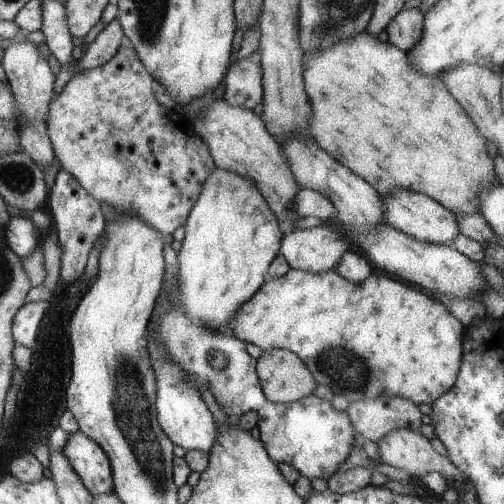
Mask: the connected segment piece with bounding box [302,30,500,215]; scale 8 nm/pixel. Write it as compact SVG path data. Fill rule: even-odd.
M365 30L362 33L354 35L351 39L344 39L336 43L332 48L322 50L314 58L304 62L304 84L306 84L306 94L312 104L312 120L309 122L308 136L313 138L314 142L320 145L322 150L331 154L342 166L351 170L354 174L363 178L370 186L373 186L378 194L388 195L393 189L408 189L412 192L422 193L429 196L432 200L439 202L455 215L470 214L479 212L479 194L483 187L489 183L500 182L494 169L494 159L486 151L486 139L481 135L478 127L472 122L472 119L465 114L465 110L456 102L456 99L449 93L447 86L438 77L422 74L414 70L409 63L407 54L396 48L390 42L383 43L378 37L368 34Z

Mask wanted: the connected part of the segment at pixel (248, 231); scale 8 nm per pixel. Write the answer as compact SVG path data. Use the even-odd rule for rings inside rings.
M216 167L204 181L200 196L185 222L185 237L177 255L179 299L187 317L215 331L229 332L229 324L240 306L263 285L269 266L281 250L283 231L262 193L241 174Z

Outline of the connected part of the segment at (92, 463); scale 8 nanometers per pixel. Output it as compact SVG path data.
M78 430L69 434L69 441L62 448L62 452L92 495L114 493L108 455L96 441Z

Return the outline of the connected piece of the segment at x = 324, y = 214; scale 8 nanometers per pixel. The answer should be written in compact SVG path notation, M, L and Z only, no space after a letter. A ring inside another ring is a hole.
M307 188L300 189L293 203L293 213L300 219L314 217L327 220L335 214L333 202L321 192Z

